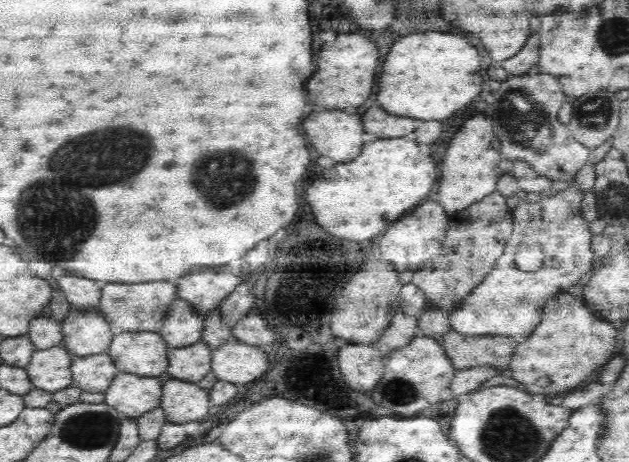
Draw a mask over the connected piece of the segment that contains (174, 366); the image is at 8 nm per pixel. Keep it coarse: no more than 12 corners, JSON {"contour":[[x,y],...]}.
{"contour":[[203,341],[168,348],[166,372],[197,382],[211,371]]}

